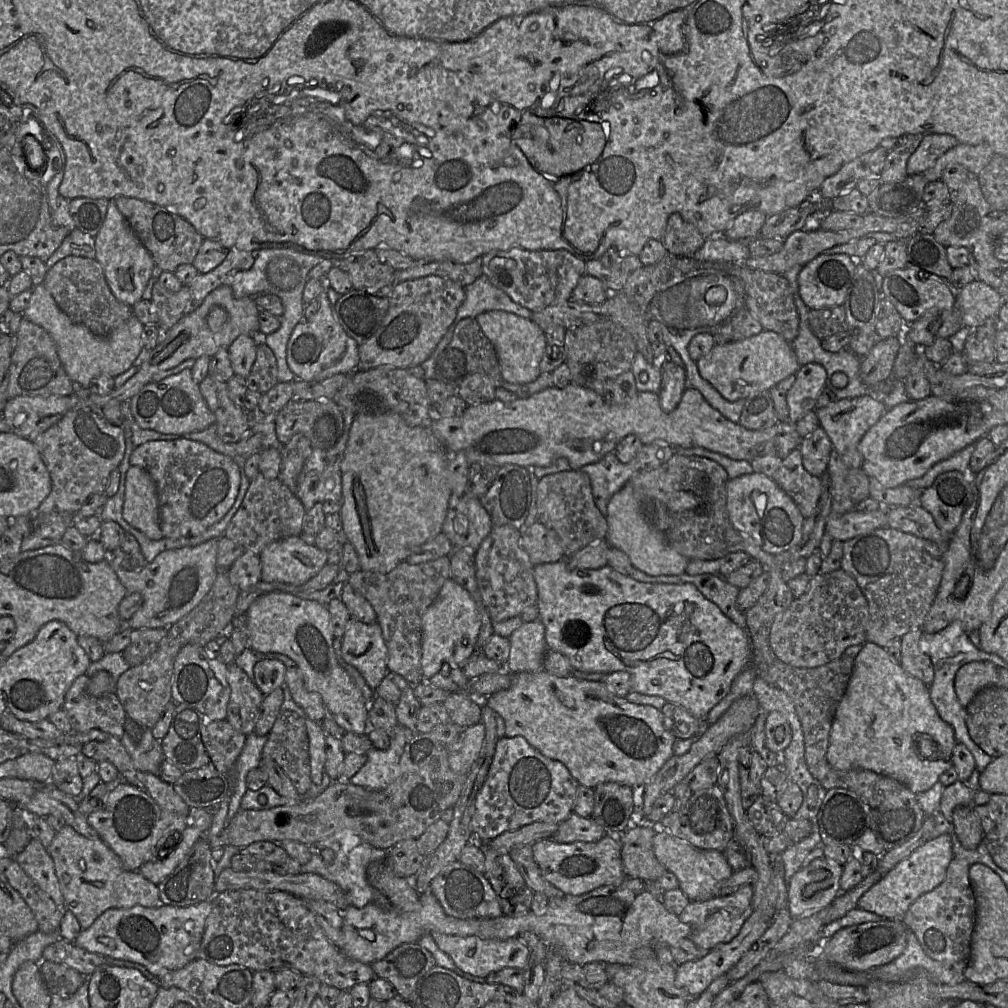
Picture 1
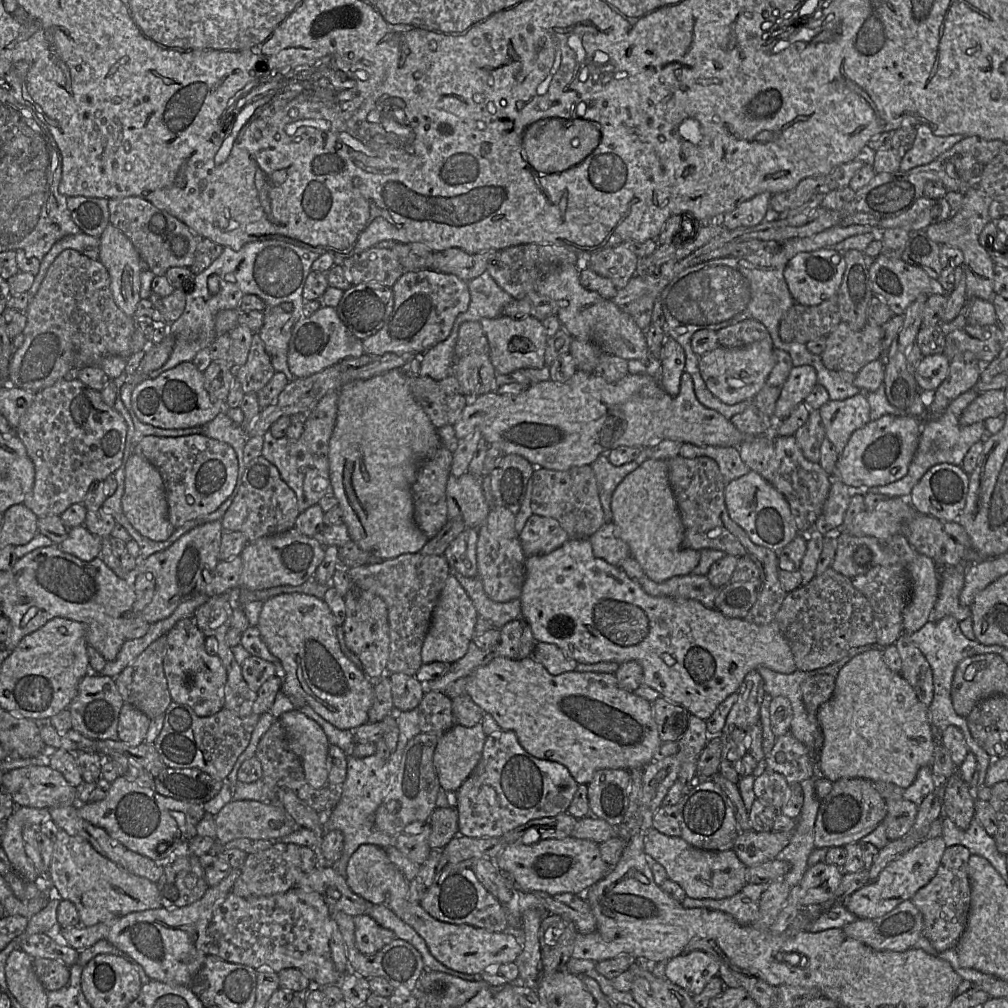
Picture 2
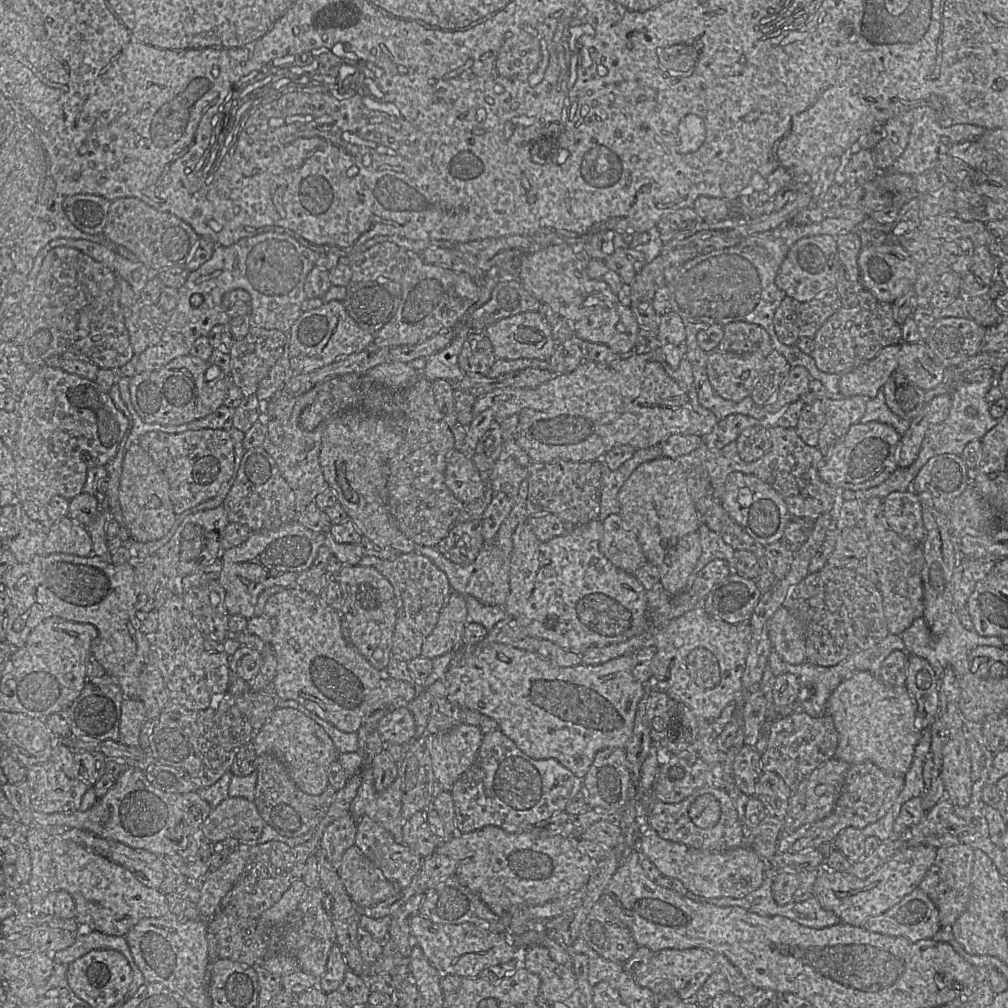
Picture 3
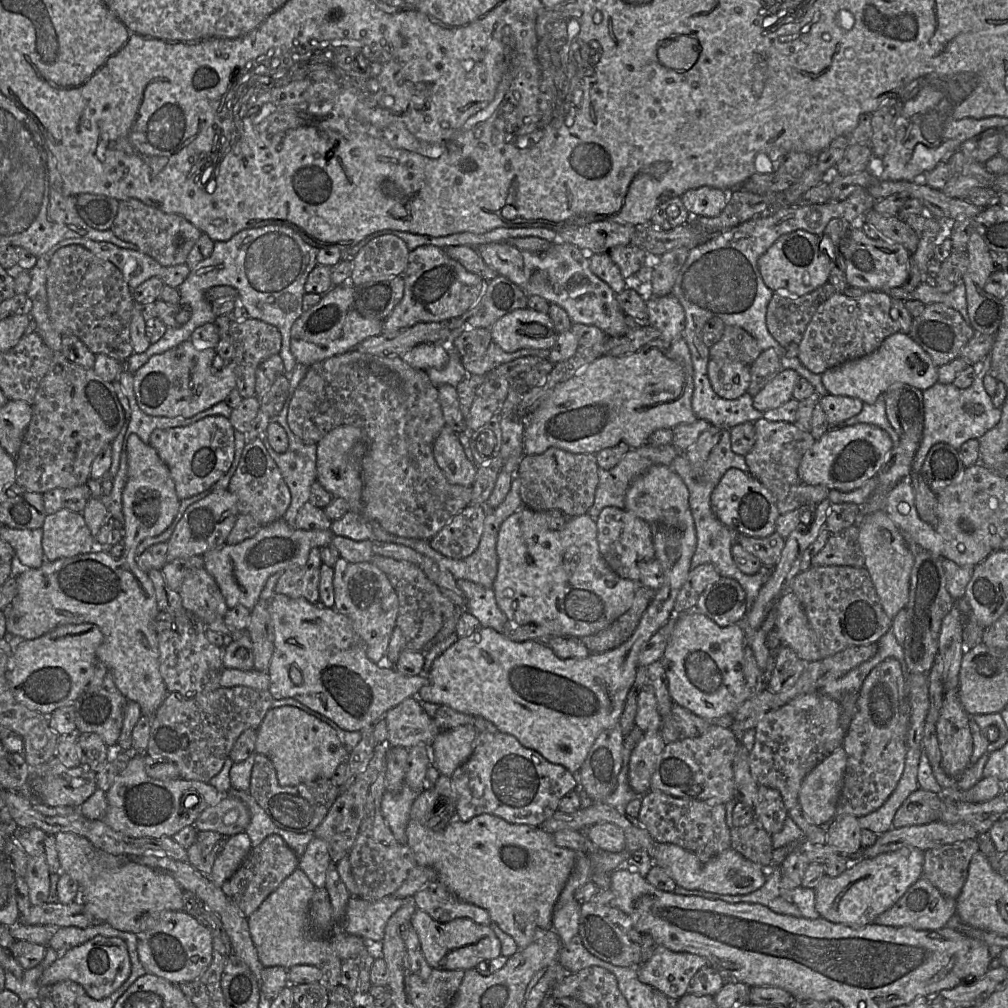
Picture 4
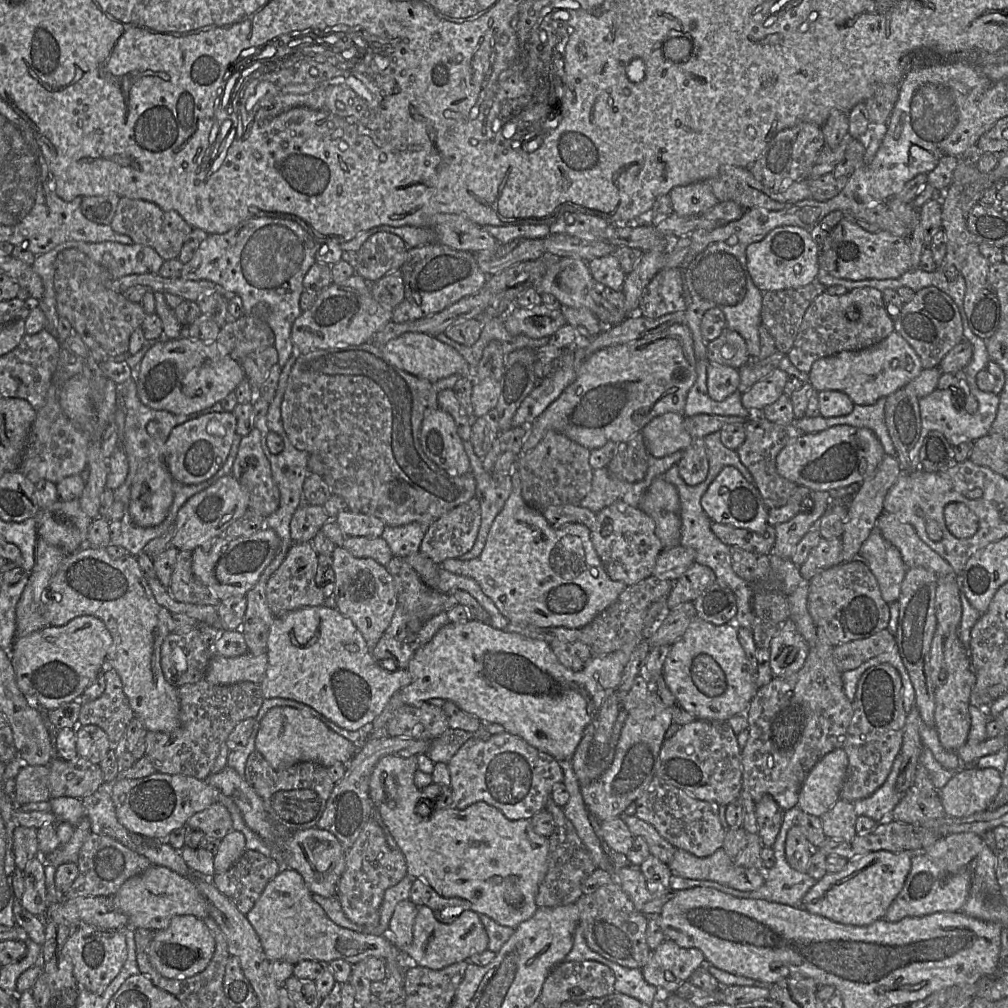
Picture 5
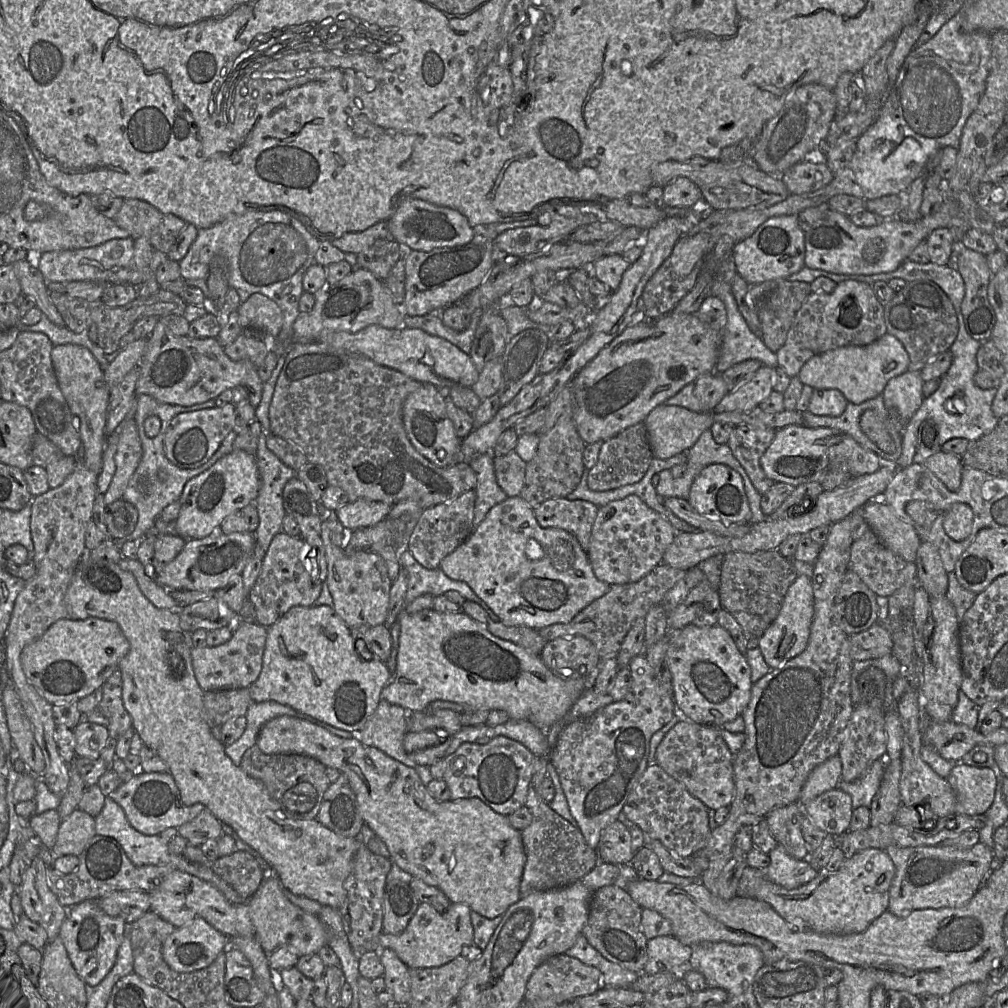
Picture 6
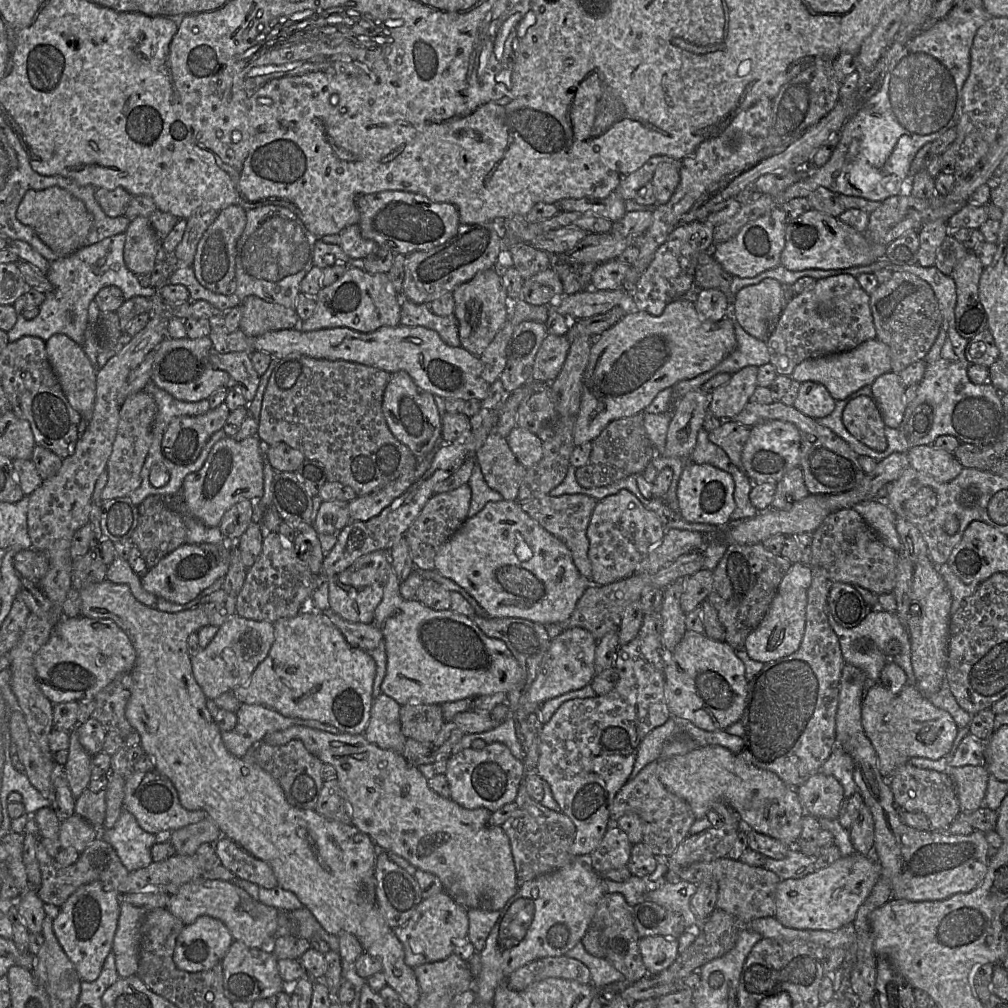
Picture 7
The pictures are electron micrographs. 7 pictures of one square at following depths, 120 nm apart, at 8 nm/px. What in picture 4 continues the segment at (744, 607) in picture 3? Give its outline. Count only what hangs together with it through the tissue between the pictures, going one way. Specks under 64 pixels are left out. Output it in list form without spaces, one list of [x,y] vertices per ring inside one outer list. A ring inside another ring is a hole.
[[[721,577],[703,591],[695,610],[720,627],[738,623],[747,613],[745,591],[736,580]]]

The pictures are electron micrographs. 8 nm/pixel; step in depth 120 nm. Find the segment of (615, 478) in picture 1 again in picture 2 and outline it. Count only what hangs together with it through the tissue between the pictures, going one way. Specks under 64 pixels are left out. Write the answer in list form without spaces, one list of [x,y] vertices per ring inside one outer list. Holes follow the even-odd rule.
[[[643,448],[640,449],[636,459],[621,466],[614,466],[606,454],[599,455],[592,462],[591,467],[595,474],[599,501],[606,522],[612,521],[611,499],[614,490],[626,475],[635,470],[646,459],[646,451]]]

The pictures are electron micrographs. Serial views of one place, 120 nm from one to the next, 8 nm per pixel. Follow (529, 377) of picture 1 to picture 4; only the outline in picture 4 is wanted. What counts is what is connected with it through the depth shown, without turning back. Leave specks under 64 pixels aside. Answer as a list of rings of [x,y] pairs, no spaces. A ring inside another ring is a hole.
[[[529,307],[501,317],[490,331],[492,341],[506,352],[525,348],[550,350],[558,335],[548,313]]]

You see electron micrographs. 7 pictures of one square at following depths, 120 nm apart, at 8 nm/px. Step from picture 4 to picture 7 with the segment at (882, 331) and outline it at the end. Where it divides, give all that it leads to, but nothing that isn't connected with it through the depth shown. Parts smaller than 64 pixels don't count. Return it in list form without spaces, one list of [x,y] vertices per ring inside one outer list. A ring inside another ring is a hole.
[[[841,274],[817,279],[811,290],[794,295],[766,344],[770,363],[777,373],[791,376],[796,366],[806,359],[849,351],[875,338],[869,294],[856,277]]]

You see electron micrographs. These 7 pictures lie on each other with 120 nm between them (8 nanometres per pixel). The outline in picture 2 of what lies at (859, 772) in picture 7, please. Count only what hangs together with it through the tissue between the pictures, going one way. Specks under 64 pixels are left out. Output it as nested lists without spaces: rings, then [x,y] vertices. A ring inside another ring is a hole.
[[[911,900],[875,919],[857,919],[843,927],[845,935],[876,951],[903,952],[922,936],[923,919]]]

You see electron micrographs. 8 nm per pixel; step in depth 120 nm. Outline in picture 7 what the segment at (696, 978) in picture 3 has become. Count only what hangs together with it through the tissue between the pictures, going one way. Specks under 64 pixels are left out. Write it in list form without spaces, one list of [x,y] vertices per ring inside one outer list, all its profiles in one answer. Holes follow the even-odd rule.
[[[664,936],[643,937],[639,950],[648,975],[658,975],[670,967],[679,956],[678,939]]]

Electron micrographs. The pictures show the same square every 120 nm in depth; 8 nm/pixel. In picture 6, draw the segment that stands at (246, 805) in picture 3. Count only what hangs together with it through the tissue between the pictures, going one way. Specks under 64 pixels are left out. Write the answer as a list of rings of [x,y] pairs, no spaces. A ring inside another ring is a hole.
[[[207,808],[193,820],[178,827],[178,835],[192,846],[201,846],[209,839],[218,839],[222,833],[221,822]]]

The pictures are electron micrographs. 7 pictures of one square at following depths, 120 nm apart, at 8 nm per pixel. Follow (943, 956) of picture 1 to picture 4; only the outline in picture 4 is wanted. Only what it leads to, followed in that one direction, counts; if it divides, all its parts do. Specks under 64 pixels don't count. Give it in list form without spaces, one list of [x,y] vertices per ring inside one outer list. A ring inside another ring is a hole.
[[[966,839],[923,851],[923,877],[948,898],[957,899],[967,880],[972,856],[979,851],[977,839]]]

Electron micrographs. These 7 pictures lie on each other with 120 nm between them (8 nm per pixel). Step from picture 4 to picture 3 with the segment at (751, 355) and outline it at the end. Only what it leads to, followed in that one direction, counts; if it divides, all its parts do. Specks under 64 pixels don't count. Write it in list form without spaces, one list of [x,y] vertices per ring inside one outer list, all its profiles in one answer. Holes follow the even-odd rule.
[[[733,322],[724,326],[724,336],[717,350],[760,354],[766,357],[773,348],[770,336],[762,327],[746,322]]]

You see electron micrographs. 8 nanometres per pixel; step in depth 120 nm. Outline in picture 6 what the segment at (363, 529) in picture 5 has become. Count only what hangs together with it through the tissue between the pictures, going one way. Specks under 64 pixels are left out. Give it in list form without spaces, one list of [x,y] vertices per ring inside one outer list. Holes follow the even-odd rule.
[[[359,499],[340,507],[336,514],[341,524],[353,531],[376,525],[388,517],[391,508],[392,505],[384,502]]]

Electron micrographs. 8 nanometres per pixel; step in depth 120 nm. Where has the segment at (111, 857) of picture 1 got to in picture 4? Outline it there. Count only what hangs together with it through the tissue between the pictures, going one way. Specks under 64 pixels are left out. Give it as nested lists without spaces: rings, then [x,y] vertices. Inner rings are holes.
[[[60,832],[55,835],[55,843],[61,873],[68,874],[77,882],[78,900],[97,922],[139,935],[152,928],[161,913],[182,911],[184,890],[170,875],[139,864],[136,860],[127,860],[118,868],[94,873],[91,858],[96,849],[86,838]]]

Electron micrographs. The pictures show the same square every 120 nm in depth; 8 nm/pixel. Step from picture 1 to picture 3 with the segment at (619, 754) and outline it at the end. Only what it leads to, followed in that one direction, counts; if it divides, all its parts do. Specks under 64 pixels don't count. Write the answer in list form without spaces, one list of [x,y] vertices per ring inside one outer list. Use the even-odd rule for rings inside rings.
[[[492,643],[487,647],[476,647],[465,658],[453,658],[444,680],[449,701],[494,719],[499,730],[527,756],[537,760],[555,759],[582,780],[597,752],[607,748],[625,749],[632,736],[645,685],[633,676],[632,668],[633,655],[622,655],[599,665],[581,663],[560,667],[536,652]]]

